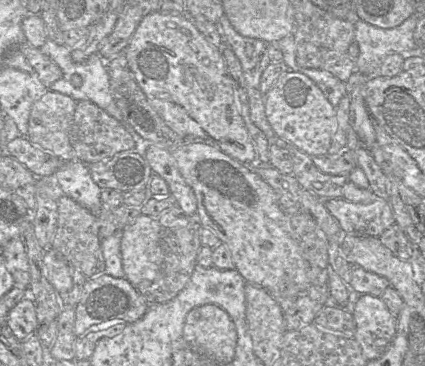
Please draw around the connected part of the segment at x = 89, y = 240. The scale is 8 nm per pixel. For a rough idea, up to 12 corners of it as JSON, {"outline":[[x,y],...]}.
{"outline":[[57,200],[51,249],[86,278],[105,274],[96,216]]}

